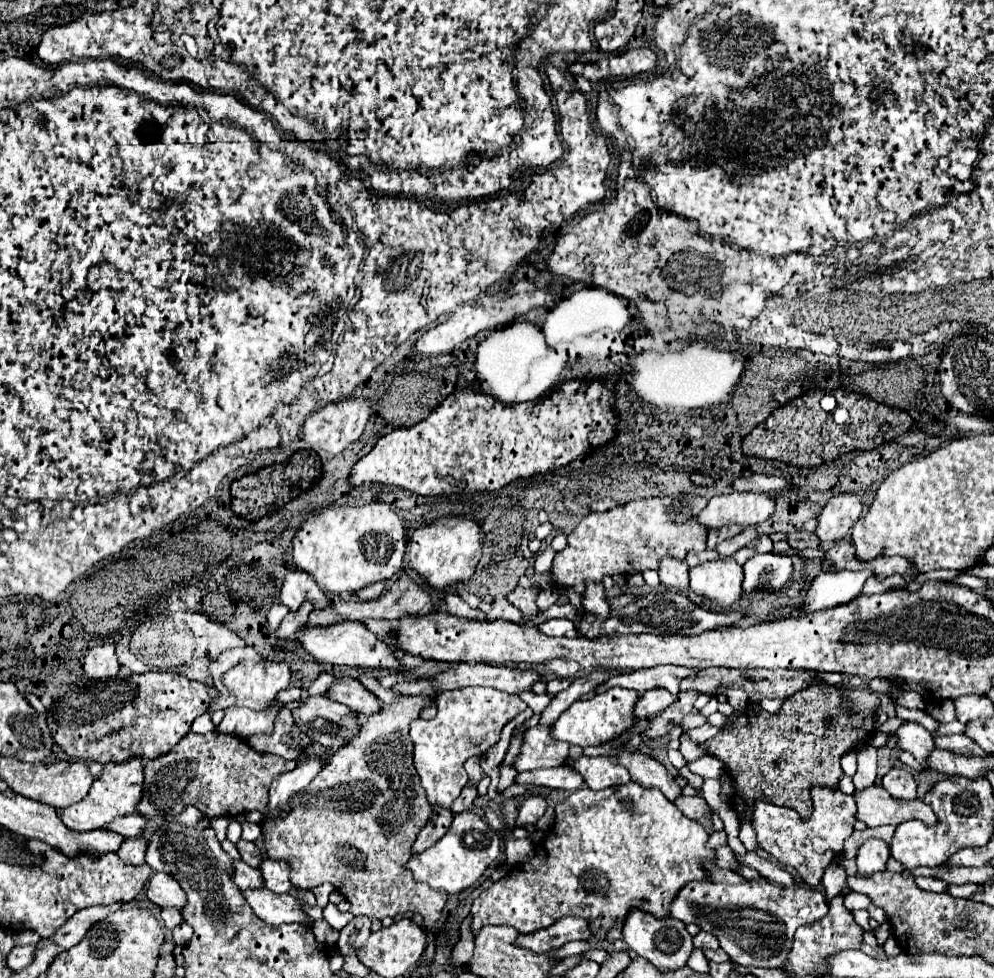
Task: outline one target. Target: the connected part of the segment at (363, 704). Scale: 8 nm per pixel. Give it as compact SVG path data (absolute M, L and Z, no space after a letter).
M337 676L327 690L327 696L361 714L377 714L381 710L377 696L373 696L359 680L351 676Z

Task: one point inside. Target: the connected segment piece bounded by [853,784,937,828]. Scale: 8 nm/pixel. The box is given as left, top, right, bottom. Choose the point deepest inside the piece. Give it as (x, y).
(875, 807)

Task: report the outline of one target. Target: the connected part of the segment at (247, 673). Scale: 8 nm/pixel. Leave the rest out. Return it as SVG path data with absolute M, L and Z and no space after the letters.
M239 662L239 666L233 666L223 674L223 684L229 688L229 692L237 698L237 706L245 706L251 710L265 710L271 700L275 700L277 692L285 690L289 686L289 666L287 662Z

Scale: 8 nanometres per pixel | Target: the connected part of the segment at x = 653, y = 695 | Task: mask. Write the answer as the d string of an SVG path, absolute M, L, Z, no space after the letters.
M653 688L653 690L647 690L645 694L641 694L641 698L637 702L637 708L635 708L635 716L637 718L647 718L647 716L663 712L671 704L673 704L673 694L669 690Z

